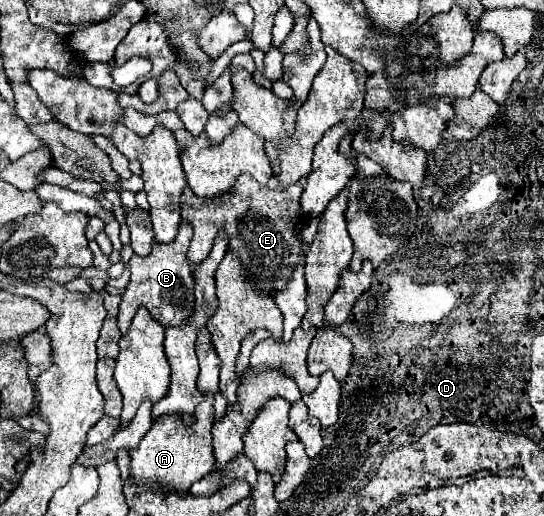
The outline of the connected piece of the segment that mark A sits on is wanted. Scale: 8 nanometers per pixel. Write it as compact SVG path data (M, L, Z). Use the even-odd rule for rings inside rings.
M206 396L202 404L196 408L196 424L192 428L184 426L180 416L166 414L158 420L154 420L148 434L140 440L138 448L130 452L130 482L136 486L146 488L158 488L166 492L186 494L194 482L204 478L208 472L212 472L214 466L214 454L212 454L212 408L214 398Z

